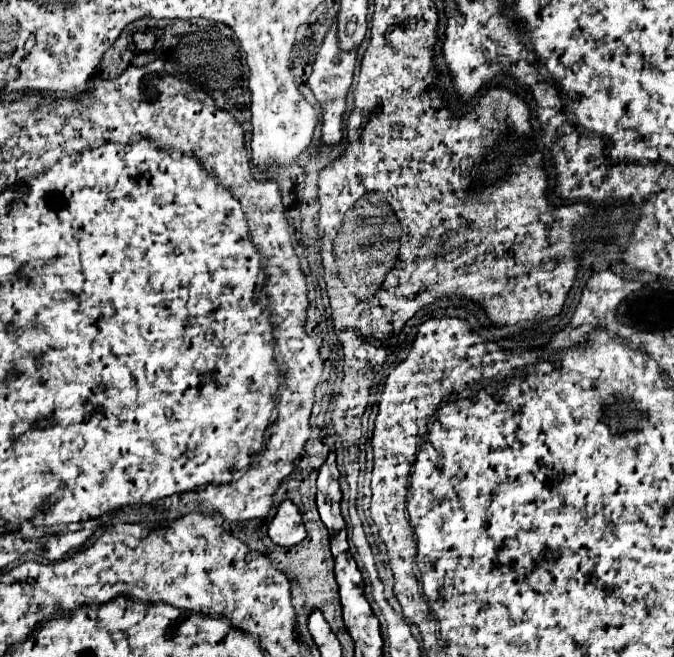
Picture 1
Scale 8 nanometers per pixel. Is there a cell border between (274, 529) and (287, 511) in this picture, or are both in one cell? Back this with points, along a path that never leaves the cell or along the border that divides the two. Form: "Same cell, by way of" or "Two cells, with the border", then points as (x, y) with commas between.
Same cell, by way of (283, 520)

